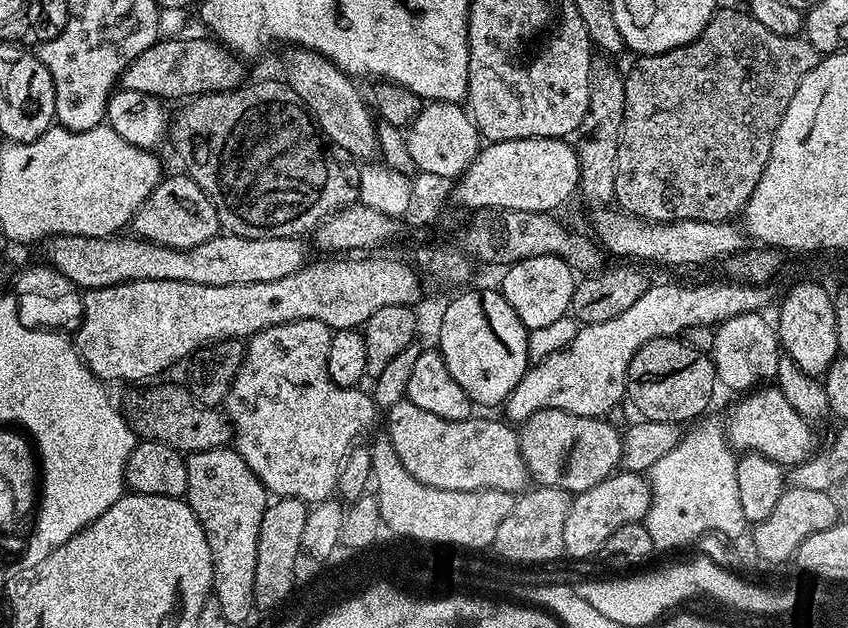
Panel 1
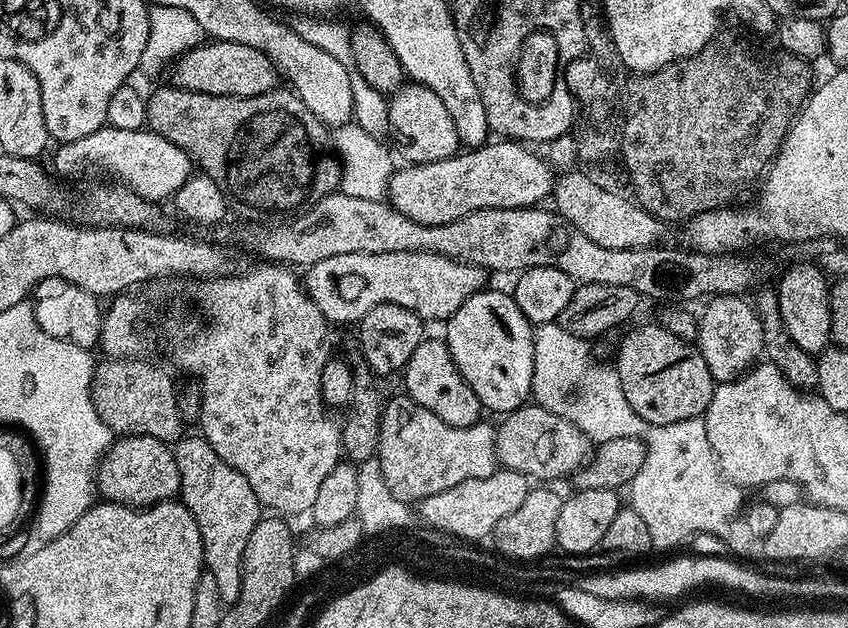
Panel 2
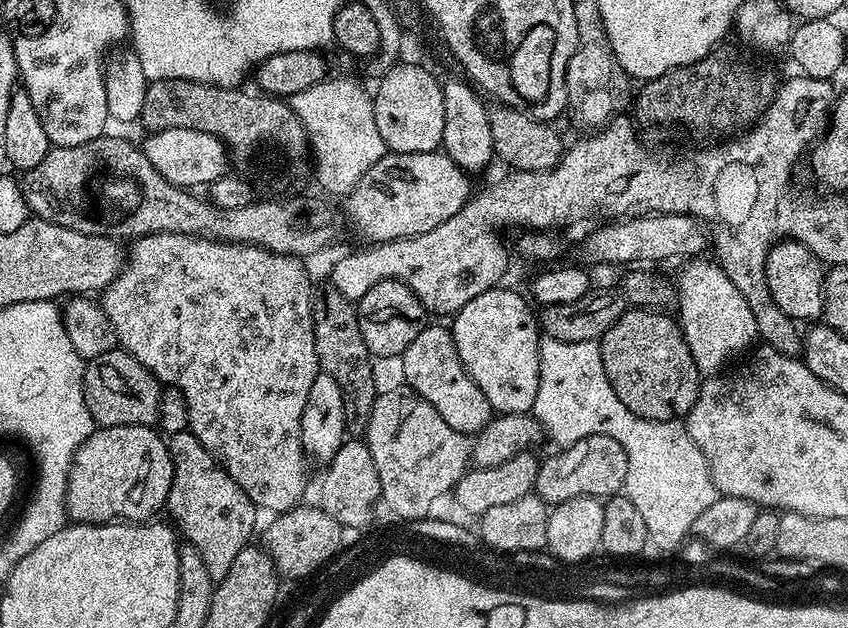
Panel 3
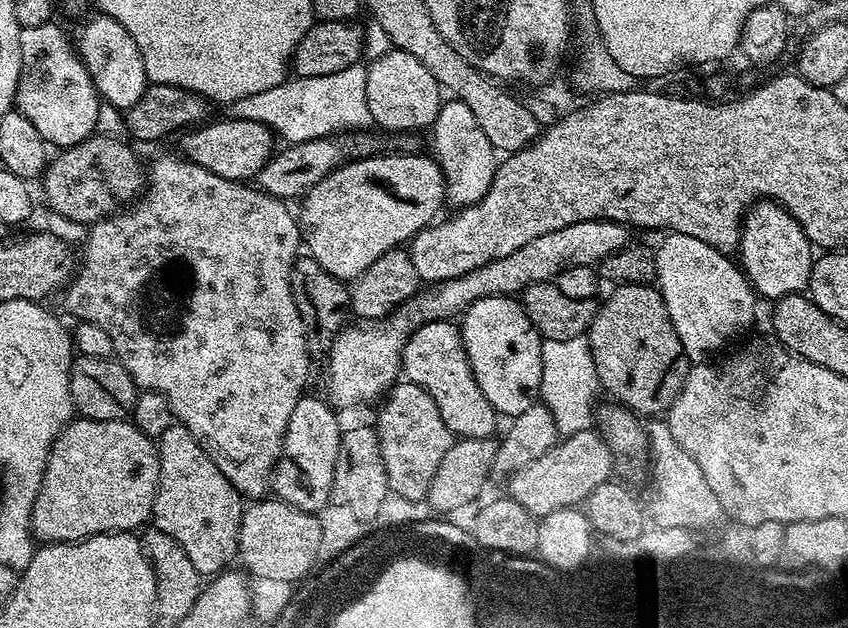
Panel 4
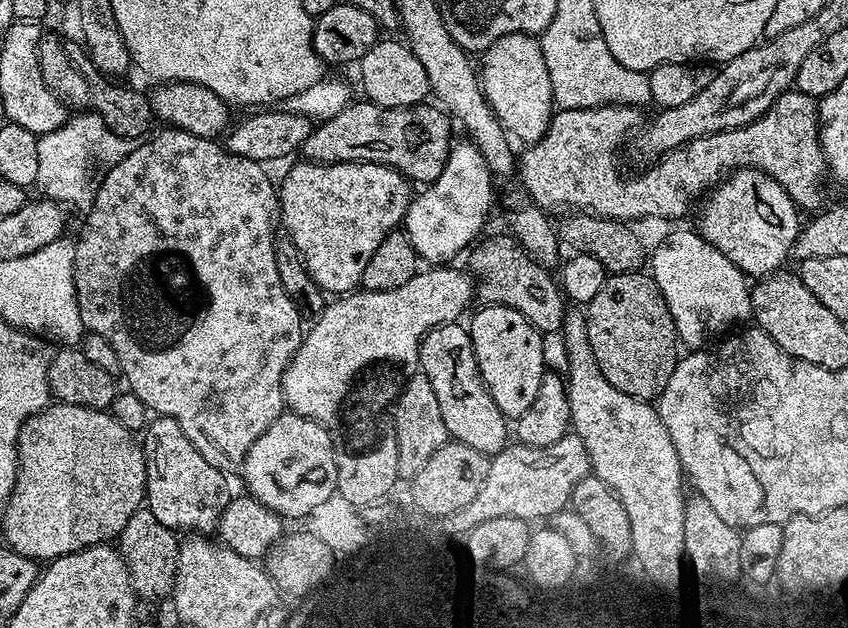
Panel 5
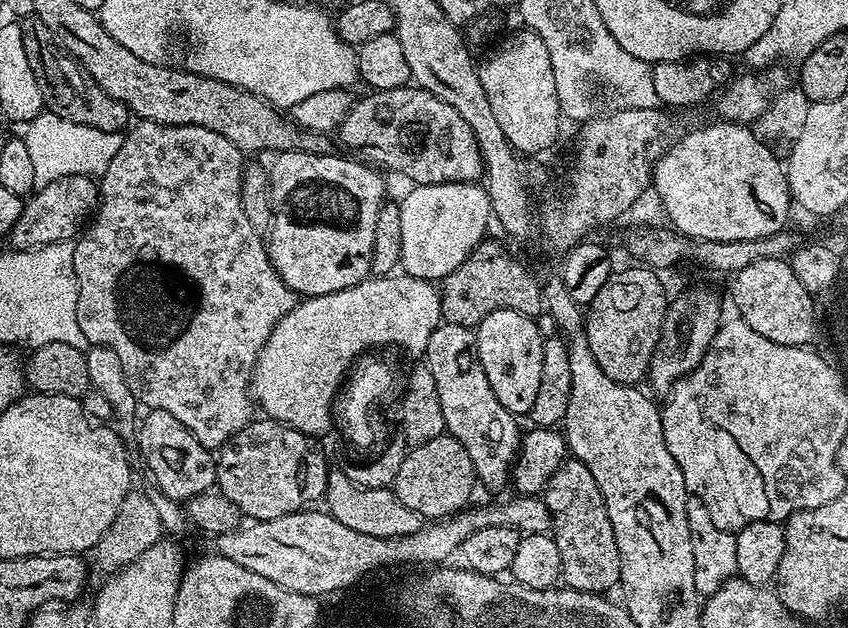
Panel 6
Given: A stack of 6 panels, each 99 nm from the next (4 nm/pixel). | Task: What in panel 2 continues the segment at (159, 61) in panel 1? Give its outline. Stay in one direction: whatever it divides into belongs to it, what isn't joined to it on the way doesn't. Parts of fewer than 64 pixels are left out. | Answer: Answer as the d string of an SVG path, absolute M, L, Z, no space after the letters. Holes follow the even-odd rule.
M209 39L182 53L171 65L171 87L228 97L258 97L276 88L280 75L268 55L256 47Z

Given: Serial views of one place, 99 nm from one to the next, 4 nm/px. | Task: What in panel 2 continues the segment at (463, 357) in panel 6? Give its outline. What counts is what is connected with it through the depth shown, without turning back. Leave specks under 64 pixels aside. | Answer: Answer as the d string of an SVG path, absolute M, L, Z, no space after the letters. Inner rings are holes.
M443 339L421 340L418 350L410 354L410 362L406 362L406 366L402 369L403 376L403 391L406 395L414 402L418 402L418 406L426 406L430 414L442 418L446 426L474 426L481 423L482 409L478 402L478 394L474 394L466 378L462 378L447 343Z

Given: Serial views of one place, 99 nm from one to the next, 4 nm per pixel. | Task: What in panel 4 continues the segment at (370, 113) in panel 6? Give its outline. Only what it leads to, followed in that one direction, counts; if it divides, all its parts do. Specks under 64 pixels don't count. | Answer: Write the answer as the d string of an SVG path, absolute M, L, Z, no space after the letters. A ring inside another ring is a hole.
M364 130L346 131L343 134L314 138L312 141L302 141L291 144L275 153L265 162L258 175L258 186L271 196L277 196L282 201L292 202L292 199L303 198L322 178L326 178L333 168L340 167L345 162L373 155L372 140Z

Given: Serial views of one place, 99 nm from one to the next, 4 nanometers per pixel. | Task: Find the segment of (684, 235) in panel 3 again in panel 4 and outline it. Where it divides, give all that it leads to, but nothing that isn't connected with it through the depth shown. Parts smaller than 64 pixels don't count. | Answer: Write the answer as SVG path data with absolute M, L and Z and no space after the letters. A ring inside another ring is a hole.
M579 220L574 222L574 226L562 226L562 230L547 232L542 234L542 238L533 238L531 242L526 242L526 246L514 250L514 254L506 254L506 258L498 258L478 270L470 270L470 274L443 280L428 290L432 292L417 292L392 315L375 321L371 326L346 326L337 334L328 351L323 395L337 410L364 404L375 396L383 397L401 379L404 347L415 328L427 320L452 320L459 317L471 304L482 298L515 297L532 284L555 281L556 275L562 270L570 270L570 266L599 265L606 257L629 247L628 232L629 225L613 220Z

